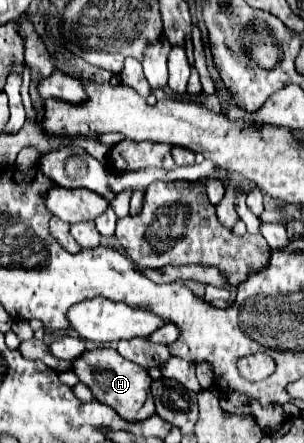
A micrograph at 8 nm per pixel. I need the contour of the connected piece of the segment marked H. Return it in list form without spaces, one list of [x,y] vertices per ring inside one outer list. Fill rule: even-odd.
[[[93,349],[85,351],[77,359],[71,361],[73,373],[79,377],[81,383],[85,383],[97,401],[111,405],[125,421],[141,421],[145,417],[151,417],[155,413],[153,409],[153,395],[151,395],[151,377],[145,369],[141,369],[137,363],[121,357],[115,349]]]

